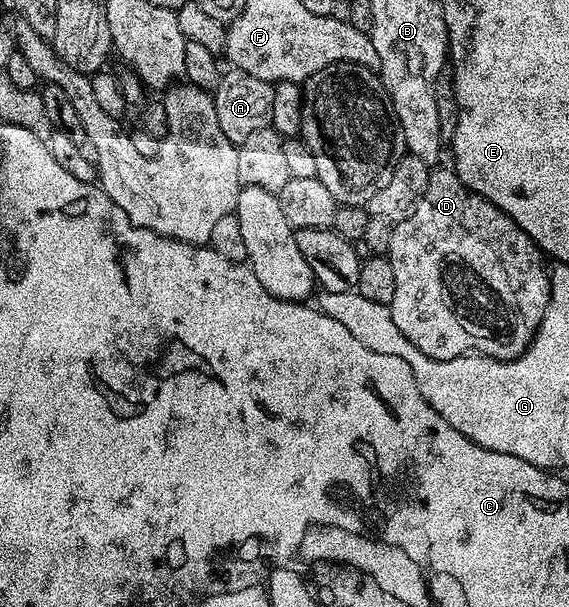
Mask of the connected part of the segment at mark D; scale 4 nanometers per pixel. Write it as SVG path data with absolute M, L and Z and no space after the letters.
M435 167L431 171L428 190L424 190L424 198L420 198L416 214L393 225L391 230L388 255L396 277L396 298L392 298L388 305L392 322L396 322L400 334L414 336L414 332L418 332L418 336L426 336L426 340L430 340L430 328L422 328L422 324L430 324L430 300L434 300L434 291L437 290L456 326L474 340L474 344L462 346L462 350L497 360L503 359L504 354L515 353L517 349L525 351L529 341L523 339L516 346L518 334L534 334L544 318L551 296L548 264L543 249L538 247L529 232L523 230L522 225L512 222L504 210L466 188L453 167L442 167Z

